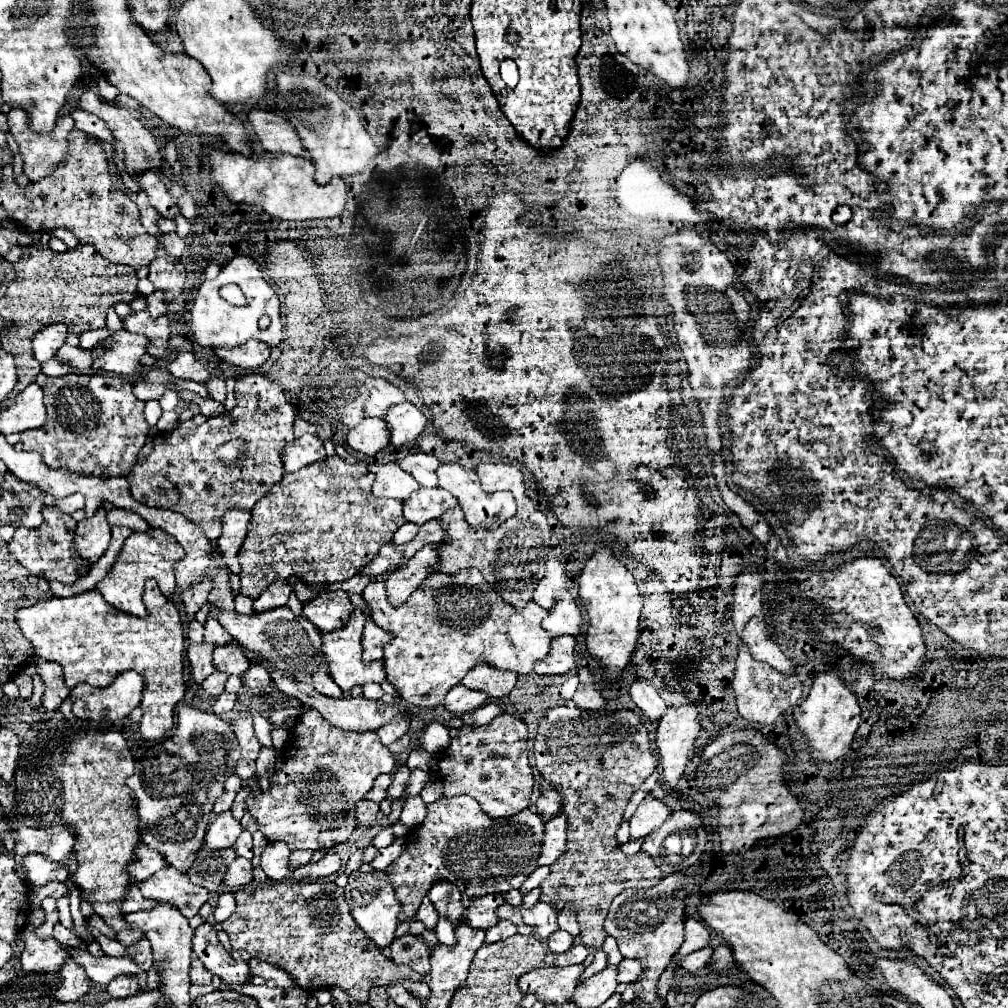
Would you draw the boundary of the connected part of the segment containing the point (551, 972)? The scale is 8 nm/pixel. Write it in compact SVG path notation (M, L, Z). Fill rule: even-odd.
M575 964L575 966L545 966L537 968L533 972L527 972L519 980L521 992L535 992L539 1000L545 1004L549 1002L569 1002L573 998L573 990L581 982L581 974L585 972L585 964Z

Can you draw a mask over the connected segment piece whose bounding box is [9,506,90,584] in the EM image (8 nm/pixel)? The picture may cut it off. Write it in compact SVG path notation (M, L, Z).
M45 506L43 518L45 518L45 522L35 530L17 528L13 540L9 542L9 552L31 574L45 578L47 582L57 580L57 582L63 582L63 584L75 584L79 578L86 576L90 571L90 568L82 567L81 574L81 568L78 568L78 561L80 566L82 560L77 557L73 544L73 533L77 522L73 520L73 516L61 512L57 506Z

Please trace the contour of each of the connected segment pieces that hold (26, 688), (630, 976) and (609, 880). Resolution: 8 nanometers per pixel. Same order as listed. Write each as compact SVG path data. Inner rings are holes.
M17 672L17 676L13 676L15 684L19 686L19 692L21 692L21 698L29 700L31 698L31 692L33 692L33 684L31 684L31 678L23 672Z
M621 960L619 964L619 982L635 982L641 976L641 962L639 960Z
M557 706L551 708L537 730L535 736L535 760L537 770L541 772L543 780L553 784L559 792L563 792L563 814L569 818L569 830L567 830L567 854L563 854L557 862L553 862L551 874L541 882L543 894L549 898L559 900L571 900L575 904L577 922L581 926L581 942L585 942L591 948L601 948L603 940L607 938L607 932L603 928L603 920L607 916L607 908L613 902L613 898L623 892L625 888L641 888L647 890L651 886L657 886L663 878L661 870L655 866L653 858L649 858L645 852L639 852L635 856L625 856L617 842L617 830L623 822L625 806L635 790L643 784L647 776L653 774L657 768L657 756L651 748L649 730L635 710L579 710L575 706Z

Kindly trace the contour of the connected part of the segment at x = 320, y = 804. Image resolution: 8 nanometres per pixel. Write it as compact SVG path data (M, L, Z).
M309 710L299 716L281 754L285 754L285 768L273 772L273 778L269 780L271 784L269 792L263 792L257 798L253 796L247 798L247 810L257 820L259 832L263 832L263 836L269 842L281 840L291 850L297 848L321 850L345 842L355 830L355 818L353 818L355 802L361 800L371 790L373 780L379 774L393 774L397 770L395 754L381 744L377 732L349 732L335 728L317 710Z

